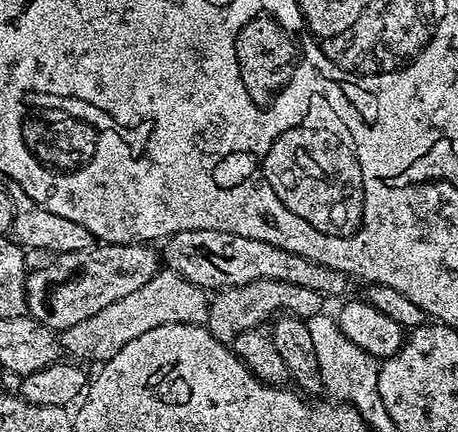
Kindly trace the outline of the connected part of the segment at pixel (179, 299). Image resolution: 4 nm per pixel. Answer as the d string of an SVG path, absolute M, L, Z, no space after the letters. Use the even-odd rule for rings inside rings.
M164 267L153 275L148 283L139 287L138 291L123 296L96 315L75 323L74 327L61 332L58 340L67 354L73 353L70 354L73 358L103 363L109 361L118 351L122 351L122 347L126 347L130 339L138 339L138 335L154 331L154 327L159 325L191 325L207 322L209 300L209 294L205 290L182 279L173 269Z

